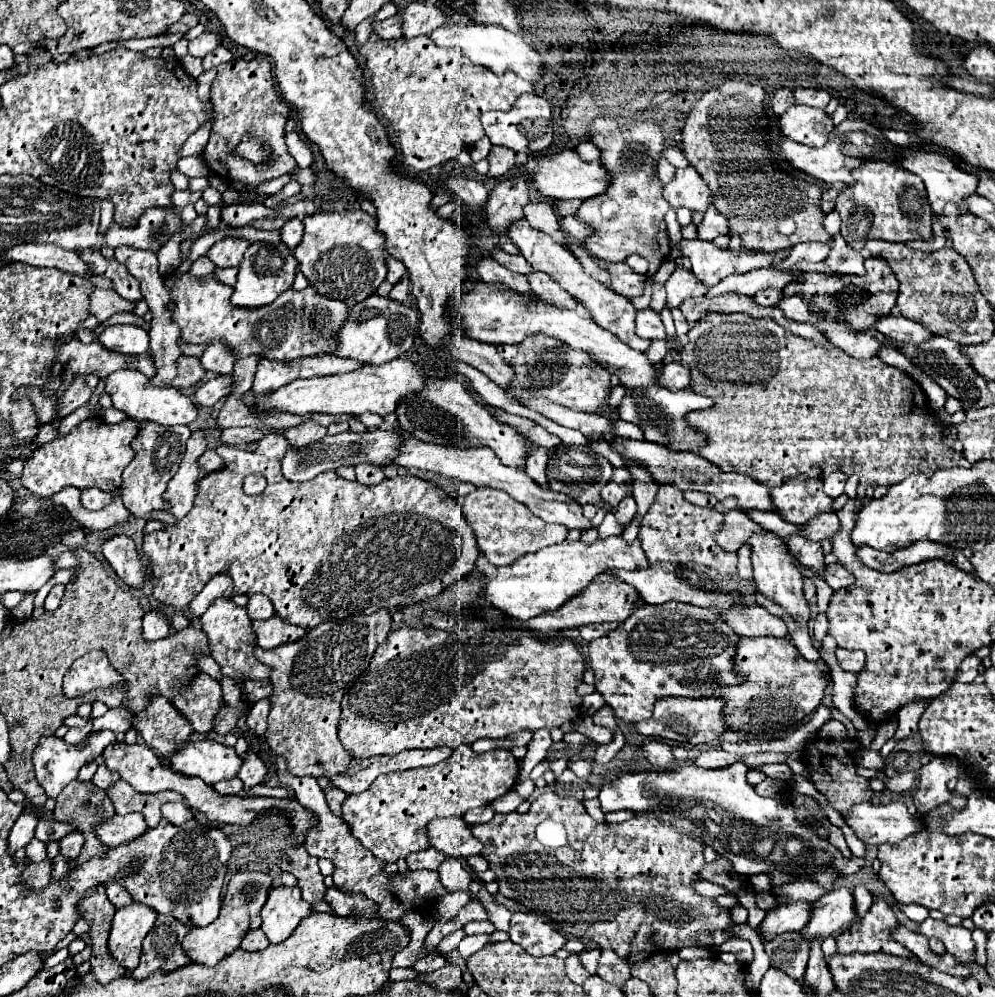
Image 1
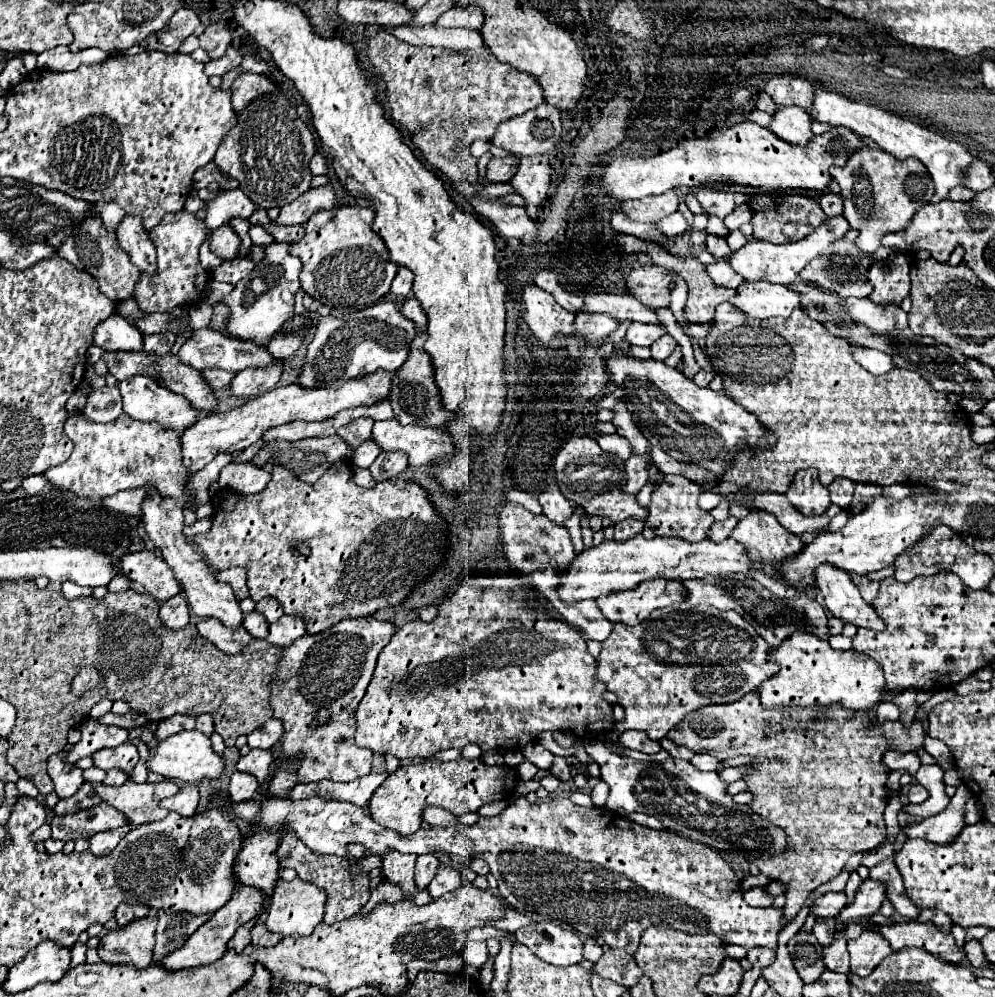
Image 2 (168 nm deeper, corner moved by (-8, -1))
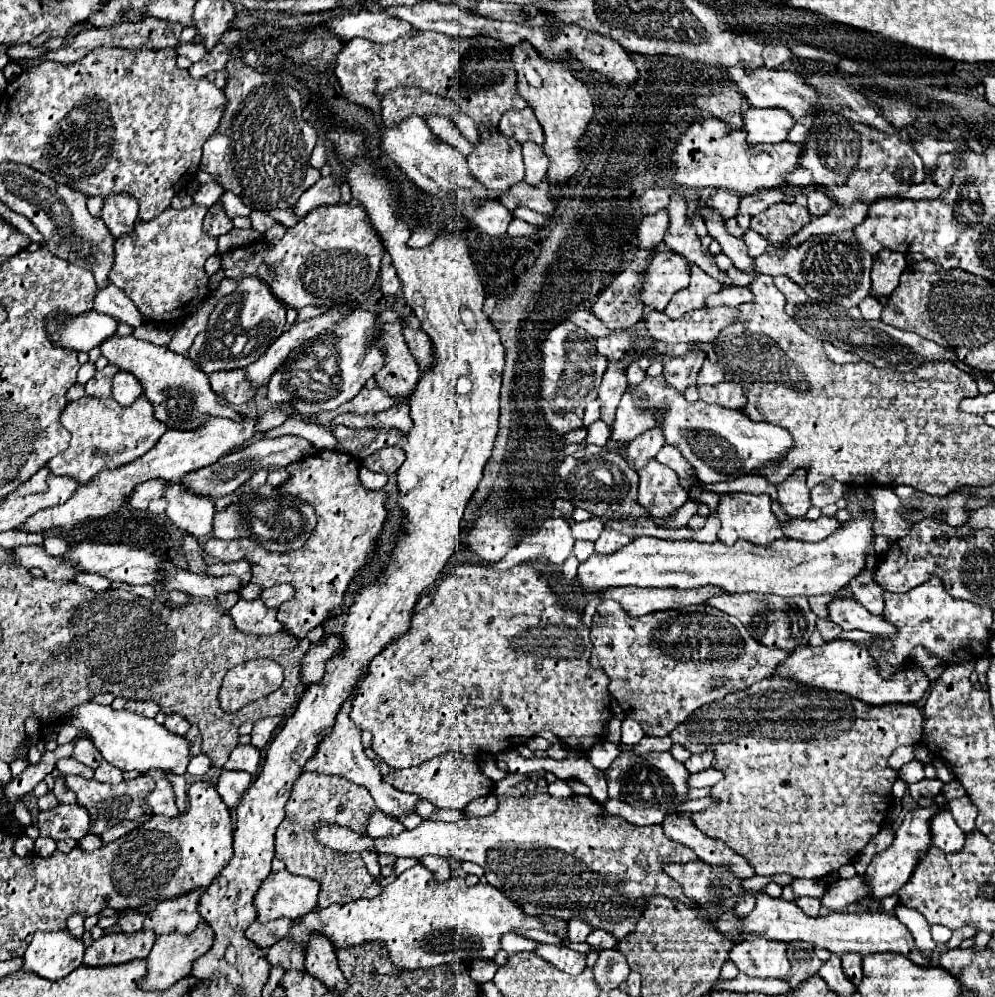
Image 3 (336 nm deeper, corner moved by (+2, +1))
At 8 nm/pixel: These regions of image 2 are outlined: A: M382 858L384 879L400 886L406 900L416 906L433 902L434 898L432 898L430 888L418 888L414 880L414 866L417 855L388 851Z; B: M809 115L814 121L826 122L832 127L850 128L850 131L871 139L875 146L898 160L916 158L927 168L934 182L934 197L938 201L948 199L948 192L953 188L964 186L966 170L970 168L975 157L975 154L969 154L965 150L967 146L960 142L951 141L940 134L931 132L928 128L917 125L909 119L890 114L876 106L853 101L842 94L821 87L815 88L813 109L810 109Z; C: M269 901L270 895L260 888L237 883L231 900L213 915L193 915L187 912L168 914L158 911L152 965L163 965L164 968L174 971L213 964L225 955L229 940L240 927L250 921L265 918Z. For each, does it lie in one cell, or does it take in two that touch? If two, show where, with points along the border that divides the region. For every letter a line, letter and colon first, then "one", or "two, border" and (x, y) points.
A: one
B: one
C: two, border (211, 917), (181, 947), (169, 953), (160, 964)

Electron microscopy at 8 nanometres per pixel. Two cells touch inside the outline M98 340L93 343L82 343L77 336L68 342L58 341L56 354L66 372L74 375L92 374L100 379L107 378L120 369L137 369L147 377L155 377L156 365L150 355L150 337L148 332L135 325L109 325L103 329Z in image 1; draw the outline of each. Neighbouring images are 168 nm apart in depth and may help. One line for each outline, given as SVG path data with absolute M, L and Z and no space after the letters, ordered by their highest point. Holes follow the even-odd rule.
M109 325L99 335L102 347L124 355L143 355L150 350L148 332L135 325Z
M73 336L68 343L59 340L56 354L64 370L74 375L92 374L103 379L120 369L137 369L153 378L157 373L150 352L124 355L102 347L98 340L86 345L77 336Z

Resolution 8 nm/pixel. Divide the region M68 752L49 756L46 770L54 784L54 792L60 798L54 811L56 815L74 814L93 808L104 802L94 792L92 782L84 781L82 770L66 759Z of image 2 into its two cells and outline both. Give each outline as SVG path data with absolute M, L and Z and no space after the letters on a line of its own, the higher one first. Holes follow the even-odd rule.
M59 752L49 756L46 770L54 784L54 792L60 799L70 798L84 782L82 770L66 759L68 752Z
M84 781L76 794L70 798L59 799L54 811L56 815L74 814L93 808L104 802L97 792L94 792L92 782Z

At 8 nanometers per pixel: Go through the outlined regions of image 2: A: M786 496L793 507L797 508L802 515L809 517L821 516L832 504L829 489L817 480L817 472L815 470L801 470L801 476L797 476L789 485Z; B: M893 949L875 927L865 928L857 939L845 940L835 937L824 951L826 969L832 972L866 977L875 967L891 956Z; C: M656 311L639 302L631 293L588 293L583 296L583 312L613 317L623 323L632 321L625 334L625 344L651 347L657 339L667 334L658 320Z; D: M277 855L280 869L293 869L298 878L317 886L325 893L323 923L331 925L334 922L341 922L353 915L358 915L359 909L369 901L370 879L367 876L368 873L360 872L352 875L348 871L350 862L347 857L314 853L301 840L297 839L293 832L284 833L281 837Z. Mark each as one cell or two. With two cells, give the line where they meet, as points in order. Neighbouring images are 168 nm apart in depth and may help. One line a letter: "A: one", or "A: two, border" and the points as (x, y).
A: one
B: two, border (847, 941), (846, 947), (849, 955), (850, 972)
C: two, border (632, 322), (646, 322), (659, 323)
D: one

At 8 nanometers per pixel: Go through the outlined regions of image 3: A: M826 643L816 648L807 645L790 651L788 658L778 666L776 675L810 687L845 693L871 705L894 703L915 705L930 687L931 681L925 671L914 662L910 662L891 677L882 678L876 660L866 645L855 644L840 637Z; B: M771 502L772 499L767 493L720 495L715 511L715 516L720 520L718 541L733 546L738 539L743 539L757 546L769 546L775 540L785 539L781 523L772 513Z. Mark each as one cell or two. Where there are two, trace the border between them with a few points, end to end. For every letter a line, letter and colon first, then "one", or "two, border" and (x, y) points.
A: one
B: one

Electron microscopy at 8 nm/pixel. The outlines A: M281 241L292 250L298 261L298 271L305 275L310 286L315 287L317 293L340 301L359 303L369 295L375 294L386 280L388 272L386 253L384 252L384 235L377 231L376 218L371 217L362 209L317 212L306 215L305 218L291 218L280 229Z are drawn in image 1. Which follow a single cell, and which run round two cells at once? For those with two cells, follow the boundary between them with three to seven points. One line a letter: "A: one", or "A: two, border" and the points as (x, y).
A: two, border (302, 219), (302, 236), (299, 242), (291, 249)

